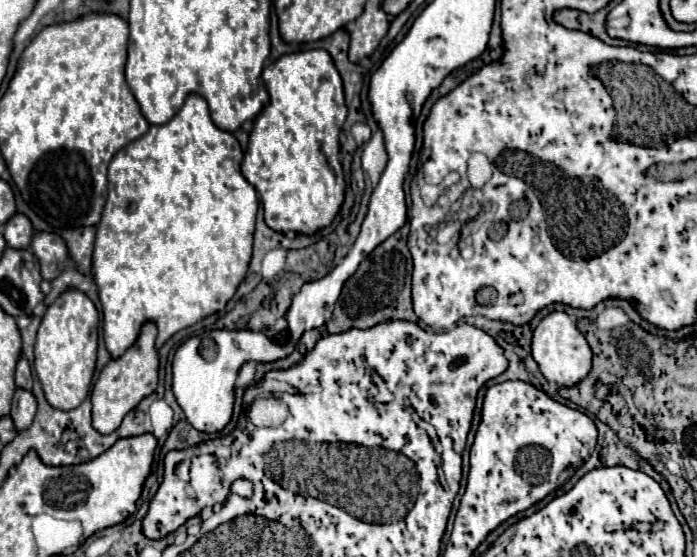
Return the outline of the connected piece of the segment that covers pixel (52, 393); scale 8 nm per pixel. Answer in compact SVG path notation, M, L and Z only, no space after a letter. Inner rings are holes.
M64 290L42 316L38 338L34 344L34 368L42 382L48 402L58 410L72 410L84 402L90 392L96 368L96 342L98 342L100 314L94 302L80 290Z

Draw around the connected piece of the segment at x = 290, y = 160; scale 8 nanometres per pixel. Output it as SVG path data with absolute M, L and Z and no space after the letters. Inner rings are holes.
M320 48L280 56L274 64L264 68L262 78L270 94L270 102L260 110L260 114L254 120L248 150L242 160L242 174L260 196L264 206L264 220L268 222L268 226L280 232L294 230L312 234L328 226L344 202L346 182L338 158L340 154L338 136L346 120L348 108L344 102L342 78L330 54Z

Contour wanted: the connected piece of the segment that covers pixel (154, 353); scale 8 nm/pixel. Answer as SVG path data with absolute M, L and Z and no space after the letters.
M144 322L138 340L120 356L112 358L100 372L92 388L92 426L102 434L110 434L120 426L124 414L134 410L142 398L152 394L158 386L158 350L154 346L158 328L154 322Z

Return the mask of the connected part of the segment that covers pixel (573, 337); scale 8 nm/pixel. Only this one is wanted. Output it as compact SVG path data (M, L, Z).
M550 312L540 320L532 338L532 356L546 380L558 386L574 386L590 372L592 366L592 350L584 334L576 328L574 320L566 312Z

